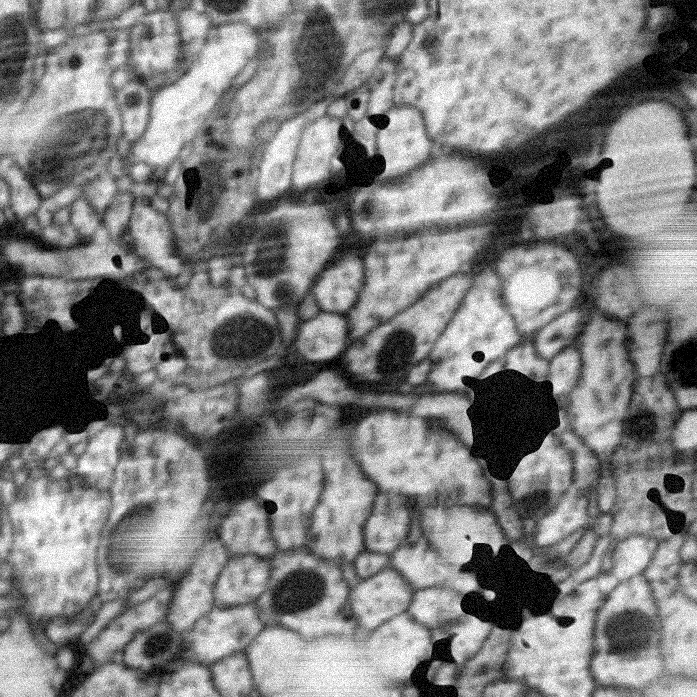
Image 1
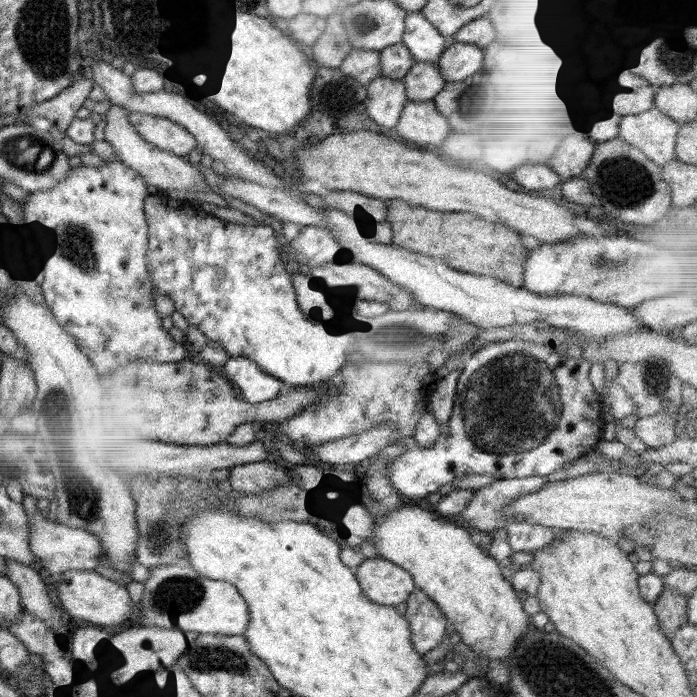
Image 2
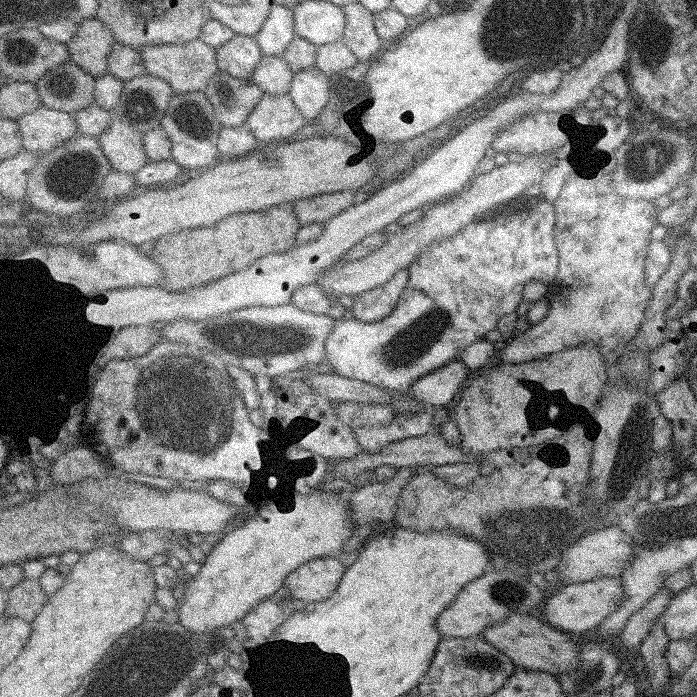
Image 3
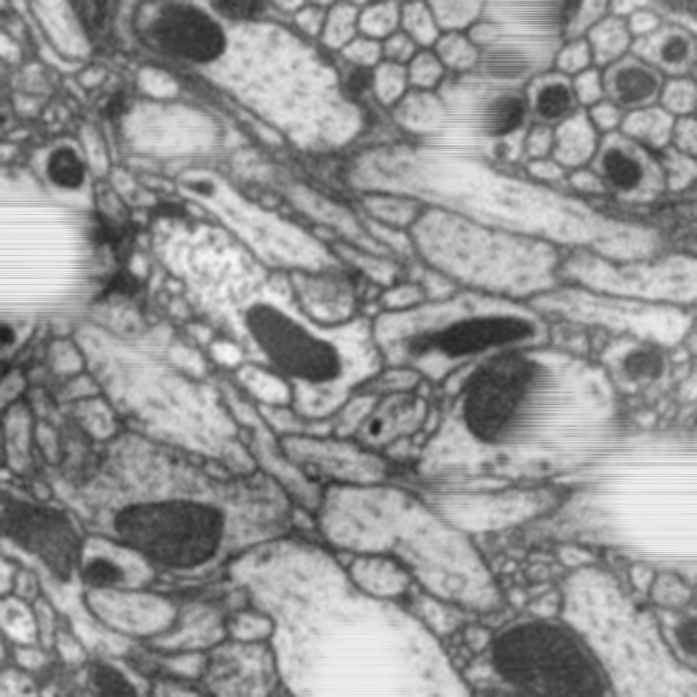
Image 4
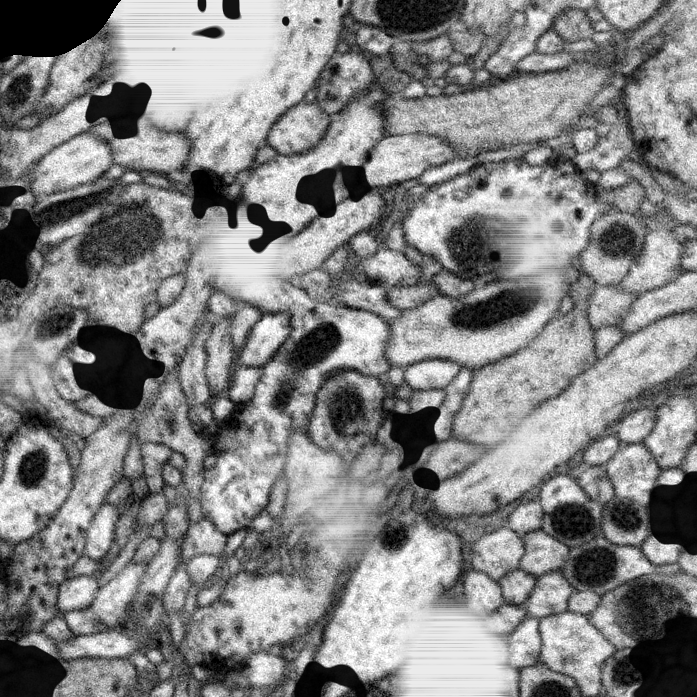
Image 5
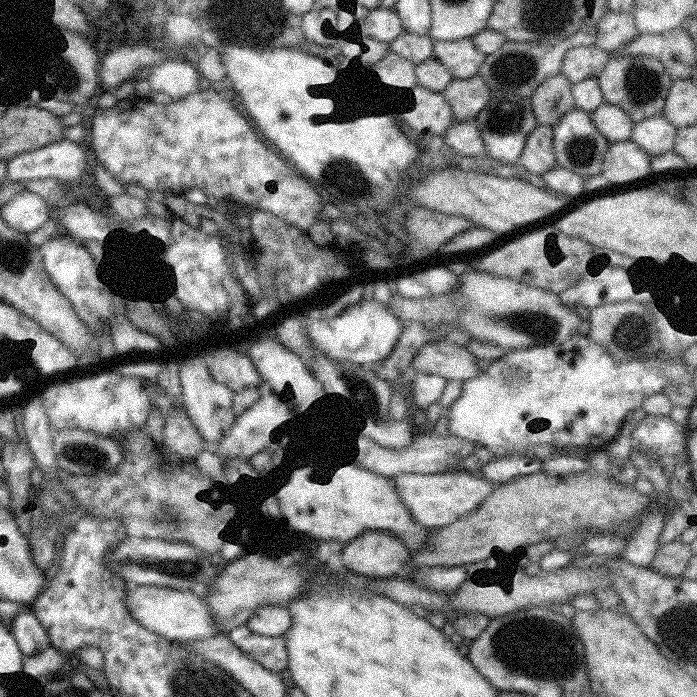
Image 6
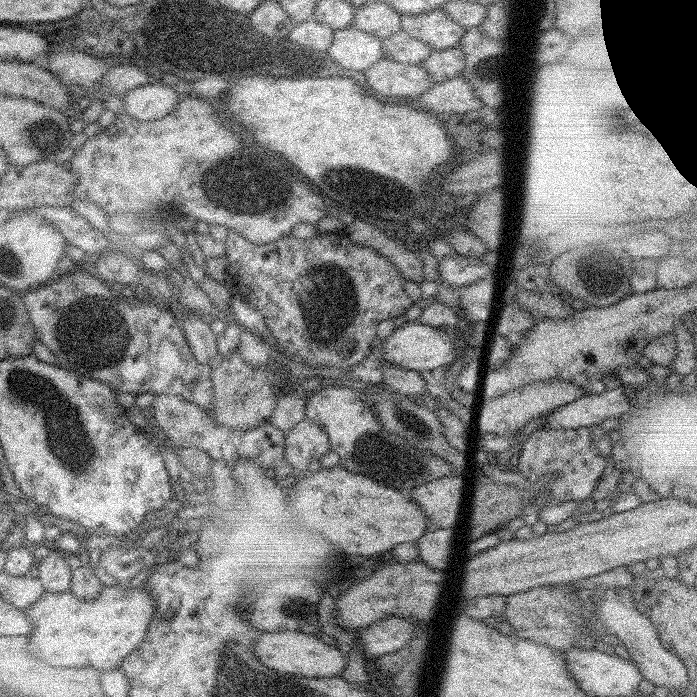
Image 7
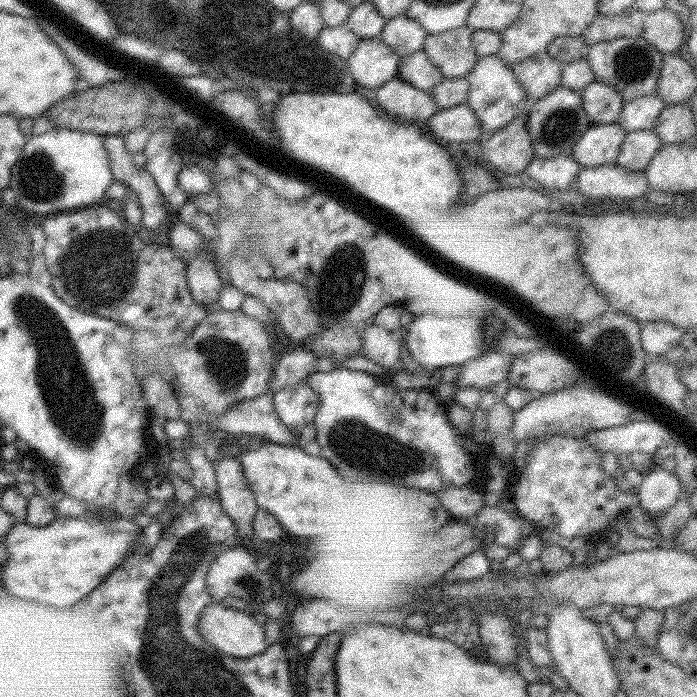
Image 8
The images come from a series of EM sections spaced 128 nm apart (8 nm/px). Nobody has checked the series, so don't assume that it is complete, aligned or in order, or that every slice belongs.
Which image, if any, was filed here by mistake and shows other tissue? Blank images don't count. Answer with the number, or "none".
1

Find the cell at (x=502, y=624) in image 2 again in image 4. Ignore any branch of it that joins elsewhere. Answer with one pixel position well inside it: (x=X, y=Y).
(x=378, y=521)

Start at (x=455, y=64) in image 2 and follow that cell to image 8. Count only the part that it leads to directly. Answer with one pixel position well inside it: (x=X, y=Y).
(x=451, y=51)

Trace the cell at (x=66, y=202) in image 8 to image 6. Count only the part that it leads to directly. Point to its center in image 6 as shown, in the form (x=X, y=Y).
(x=28, y=211)

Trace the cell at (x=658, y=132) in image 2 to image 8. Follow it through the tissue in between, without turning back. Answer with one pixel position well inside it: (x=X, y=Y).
(x=640, y=114)

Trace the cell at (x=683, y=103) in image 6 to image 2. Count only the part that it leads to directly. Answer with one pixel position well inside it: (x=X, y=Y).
(x=679, y=102)

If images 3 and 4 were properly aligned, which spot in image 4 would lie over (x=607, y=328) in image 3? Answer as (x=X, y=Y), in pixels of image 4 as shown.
(x=89, y=328)

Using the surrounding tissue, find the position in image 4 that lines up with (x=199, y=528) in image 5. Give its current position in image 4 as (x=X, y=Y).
(x=148, y=230)

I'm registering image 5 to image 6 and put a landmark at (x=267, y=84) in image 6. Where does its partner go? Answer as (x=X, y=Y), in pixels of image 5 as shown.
(x=361, y=639)

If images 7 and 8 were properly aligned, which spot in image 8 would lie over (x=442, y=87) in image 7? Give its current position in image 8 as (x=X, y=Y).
(x=443, y=118)

